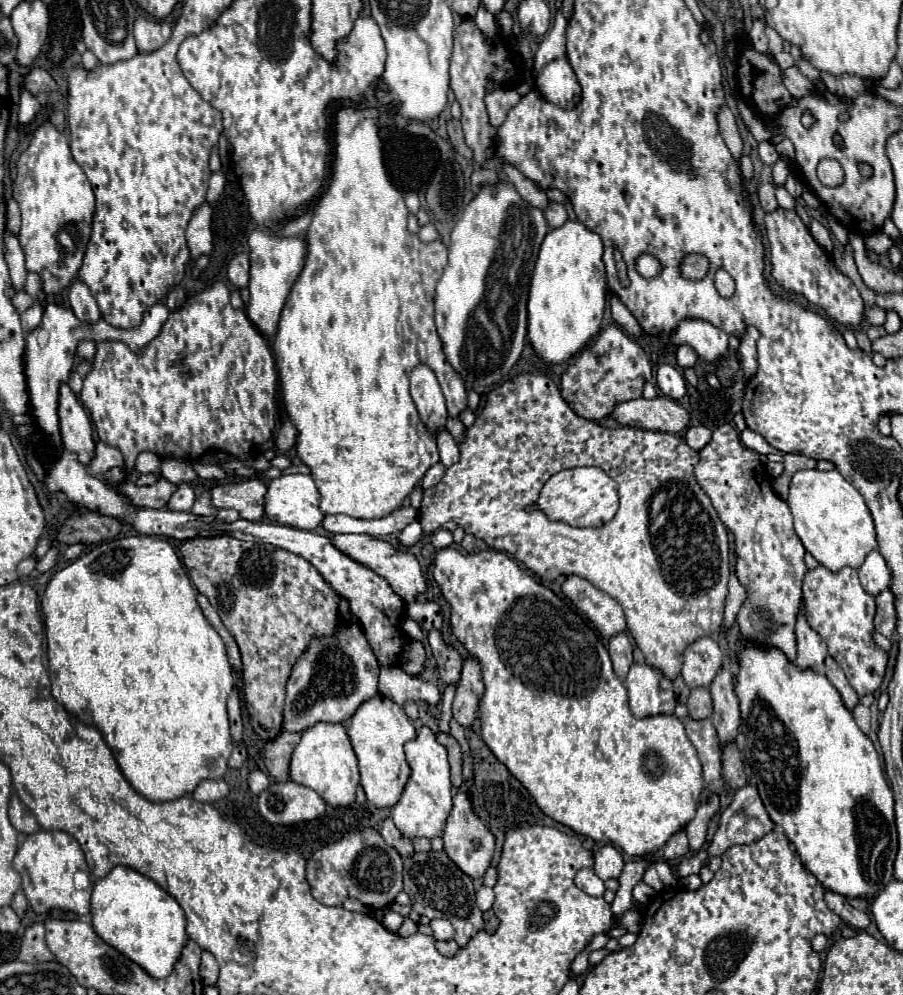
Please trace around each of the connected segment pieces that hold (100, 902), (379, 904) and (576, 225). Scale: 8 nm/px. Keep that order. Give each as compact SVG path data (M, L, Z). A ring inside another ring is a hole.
M116 866L106 878L94 884L90 914L96 934L142 966L152 978L166 978L188 942L186 914L180 904L154 880L128 866Z
M364 828L358 832L346 834L342 840L316 850L310 856L310 860L306 862L306 880L310 884L312 896L326 906L342 906L346 898L356 898L358 902L362 902L368 908L374 908L374 910L386 908L394 902L396 894L402 890L402 858L396 848L392 848L384 842L384 838L380 836L378 830Z
M566 220L560 228L546 234L528 298L528 340L544 362L566 362L598 334L608 292L602 254L604 244L600 236L578 220Z

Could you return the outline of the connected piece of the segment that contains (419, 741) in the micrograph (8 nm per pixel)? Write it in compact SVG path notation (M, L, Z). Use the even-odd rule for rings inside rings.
M430 728L418 730L418 736L406 746L406 760L412 768L412 776L402 792L402 798L392 808L392 820L396 828L406 838L436 838L442 836L446 818L452 810L452 784L450 784L450 766L446 760L446 748L436 742L436 734Z

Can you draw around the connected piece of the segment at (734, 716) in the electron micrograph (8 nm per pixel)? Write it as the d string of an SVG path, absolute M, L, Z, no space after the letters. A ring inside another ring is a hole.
M720 670L710 684L710 694L714 700L714 714L710 720L718 732L720 746L732 744L738 736L740 726L740 710L738 710L738 698L734 694L732 672Z

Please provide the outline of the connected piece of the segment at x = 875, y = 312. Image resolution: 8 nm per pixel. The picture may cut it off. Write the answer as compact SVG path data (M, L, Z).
M866 308L866 320L872 324L872 326L882 326L886 322L886 312L882 308Z

